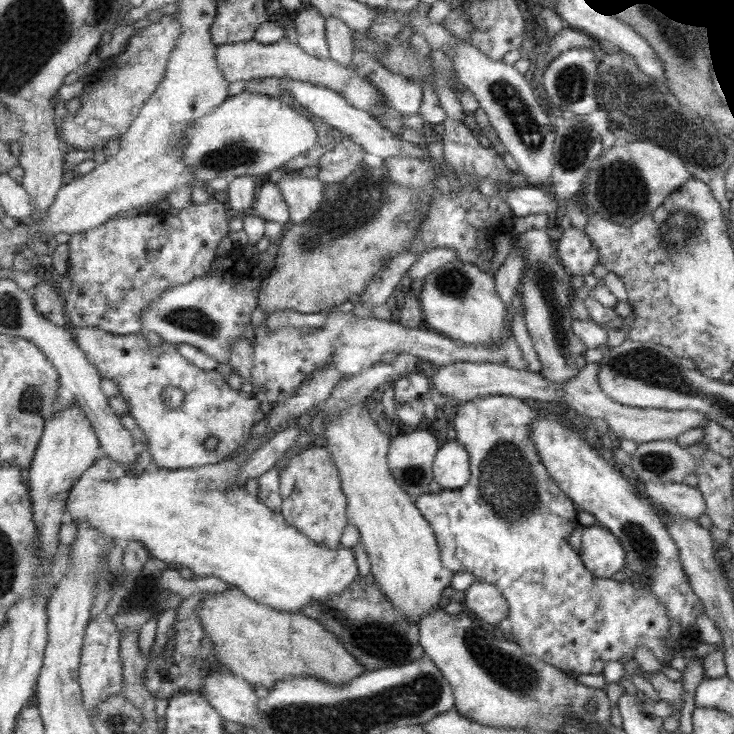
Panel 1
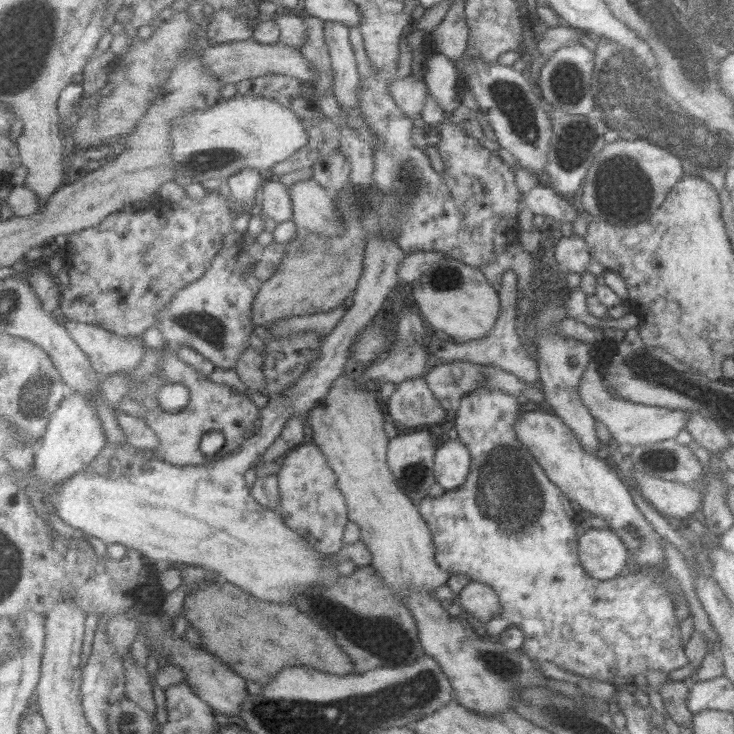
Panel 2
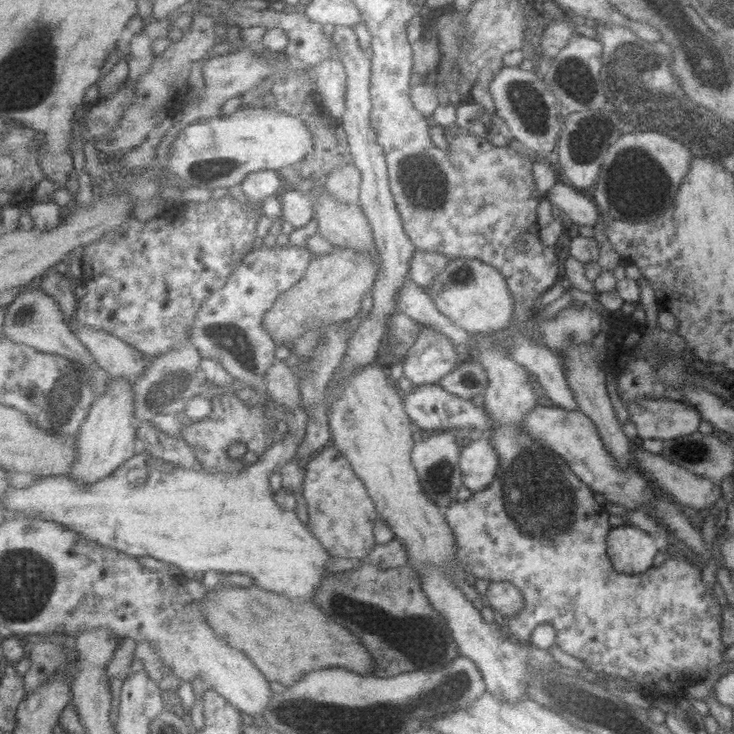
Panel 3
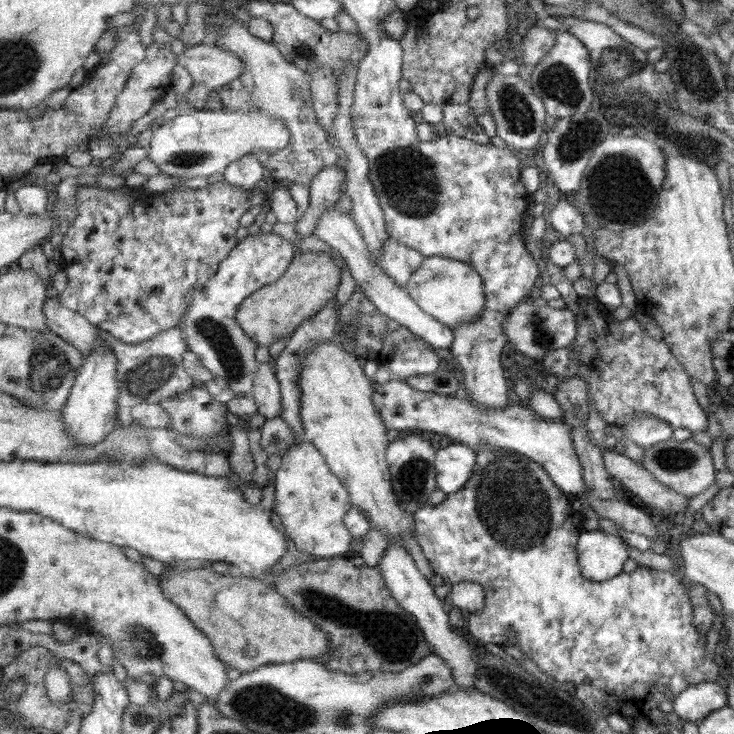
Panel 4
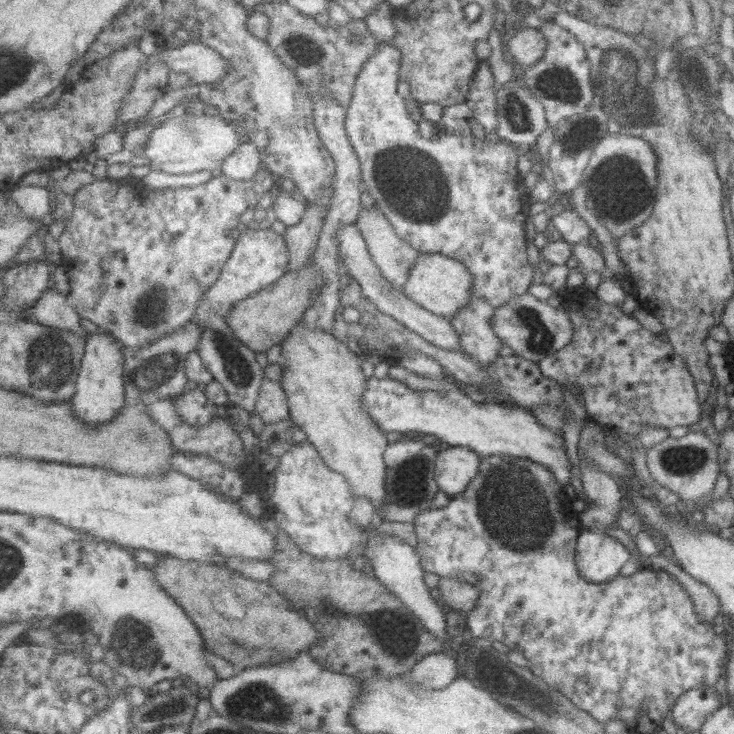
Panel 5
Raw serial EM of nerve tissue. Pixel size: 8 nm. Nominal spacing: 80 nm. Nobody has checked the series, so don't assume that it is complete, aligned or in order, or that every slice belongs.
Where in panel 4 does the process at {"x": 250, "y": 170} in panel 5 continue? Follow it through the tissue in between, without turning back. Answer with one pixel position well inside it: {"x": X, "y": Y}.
{"x": 248, "y": 172}

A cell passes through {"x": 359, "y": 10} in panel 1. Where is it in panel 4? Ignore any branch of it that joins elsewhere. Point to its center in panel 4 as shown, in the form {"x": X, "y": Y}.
{"x": 320, "y": 5}

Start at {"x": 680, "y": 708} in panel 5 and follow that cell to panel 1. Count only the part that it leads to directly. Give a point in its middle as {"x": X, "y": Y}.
{"x": 722, "y": 694}

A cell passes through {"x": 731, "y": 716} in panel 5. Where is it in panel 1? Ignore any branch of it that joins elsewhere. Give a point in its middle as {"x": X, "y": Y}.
{"x": 713, "y": 728}

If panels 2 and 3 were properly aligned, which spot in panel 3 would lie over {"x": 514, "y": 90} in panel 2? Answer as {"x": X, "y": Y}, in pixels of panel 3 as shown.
{"x": 526, "y": 88}

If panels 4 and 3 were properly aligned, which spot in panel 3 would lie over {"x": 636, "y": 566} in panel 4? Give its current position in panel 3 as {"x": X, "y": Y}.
{"x": 665, "y": 559}

